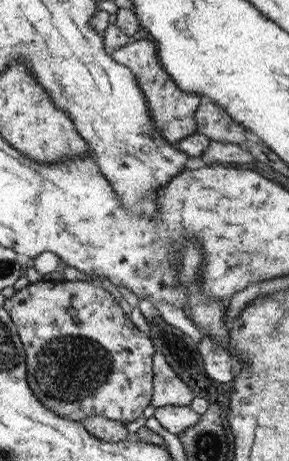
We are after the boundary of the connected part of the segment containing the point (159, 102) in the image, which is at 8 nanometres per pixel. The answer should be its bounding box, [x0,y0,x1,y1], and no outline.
[112,39,205,143]

